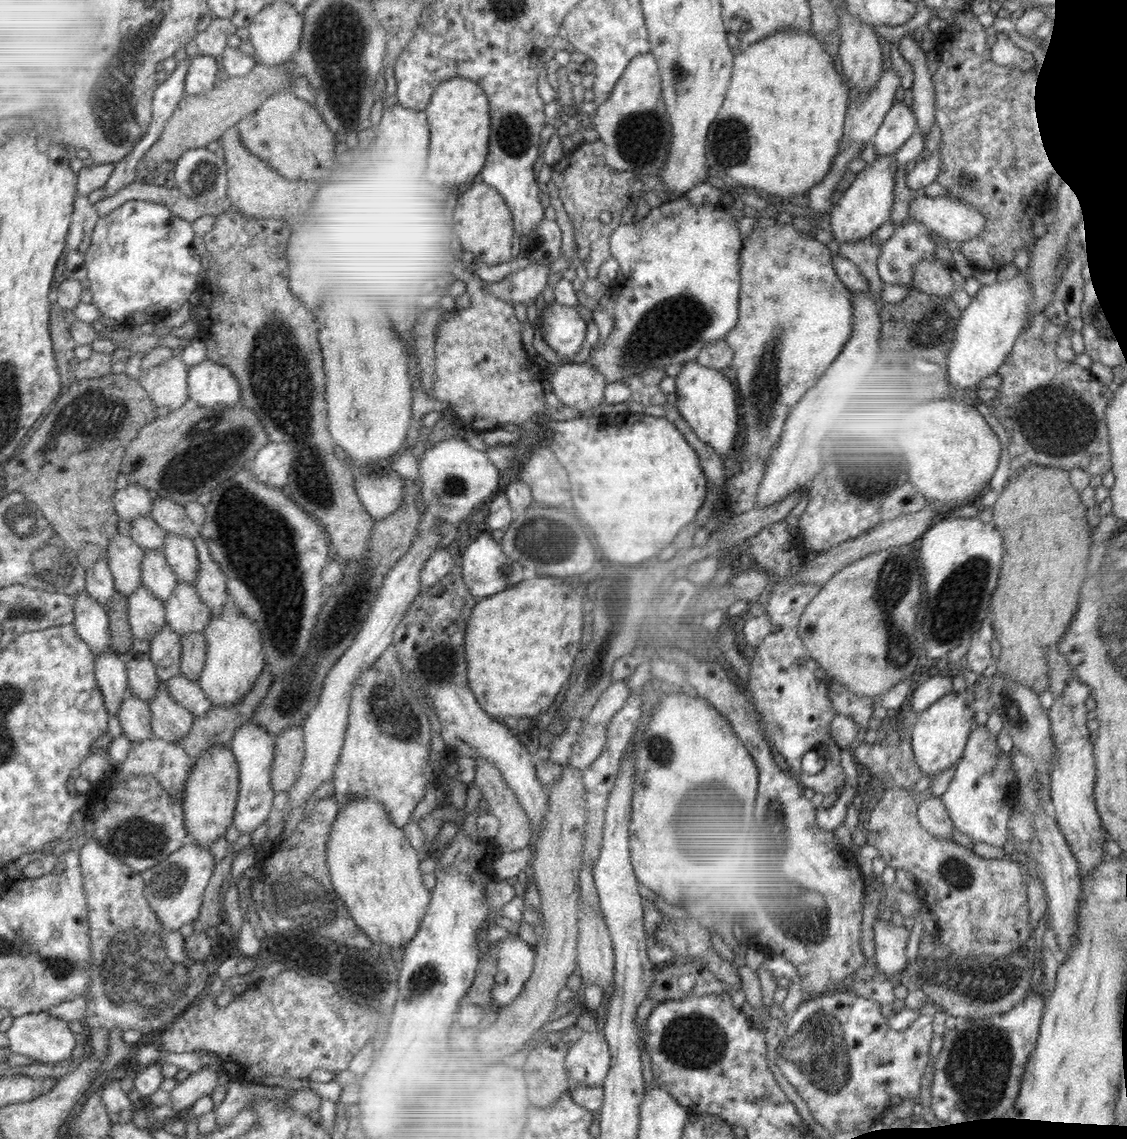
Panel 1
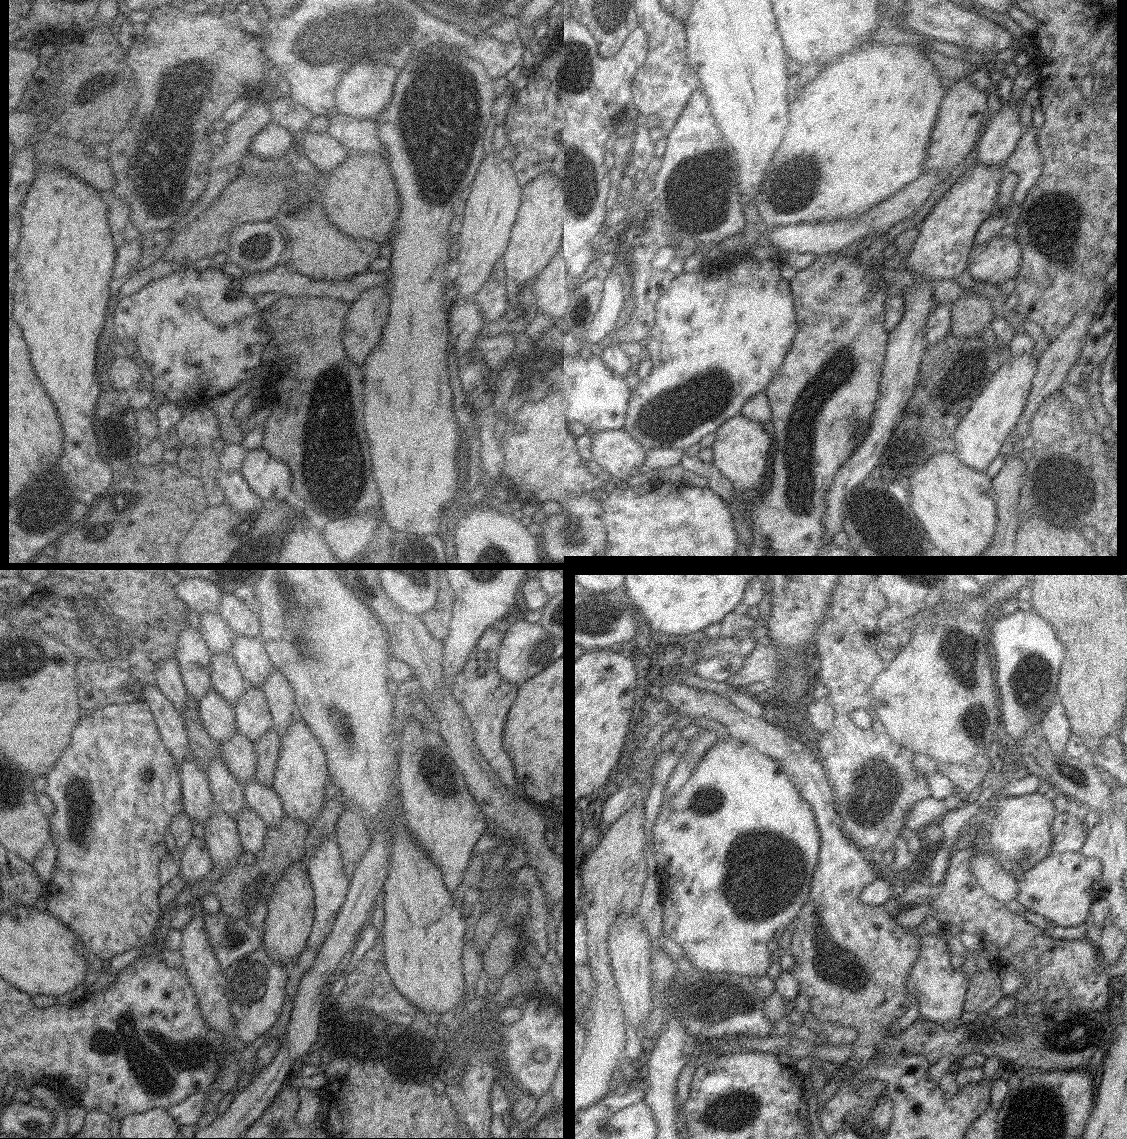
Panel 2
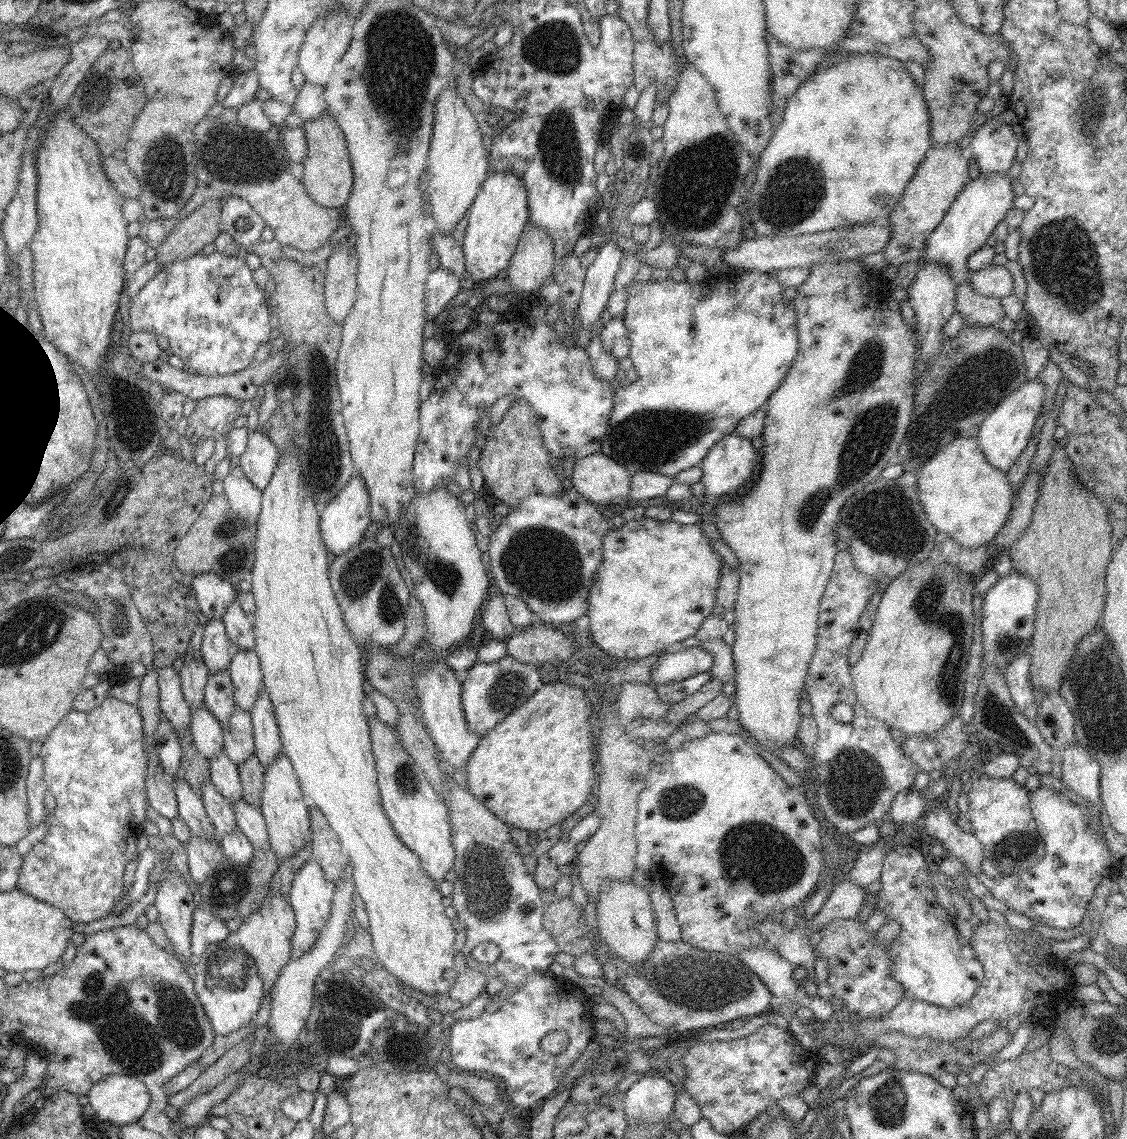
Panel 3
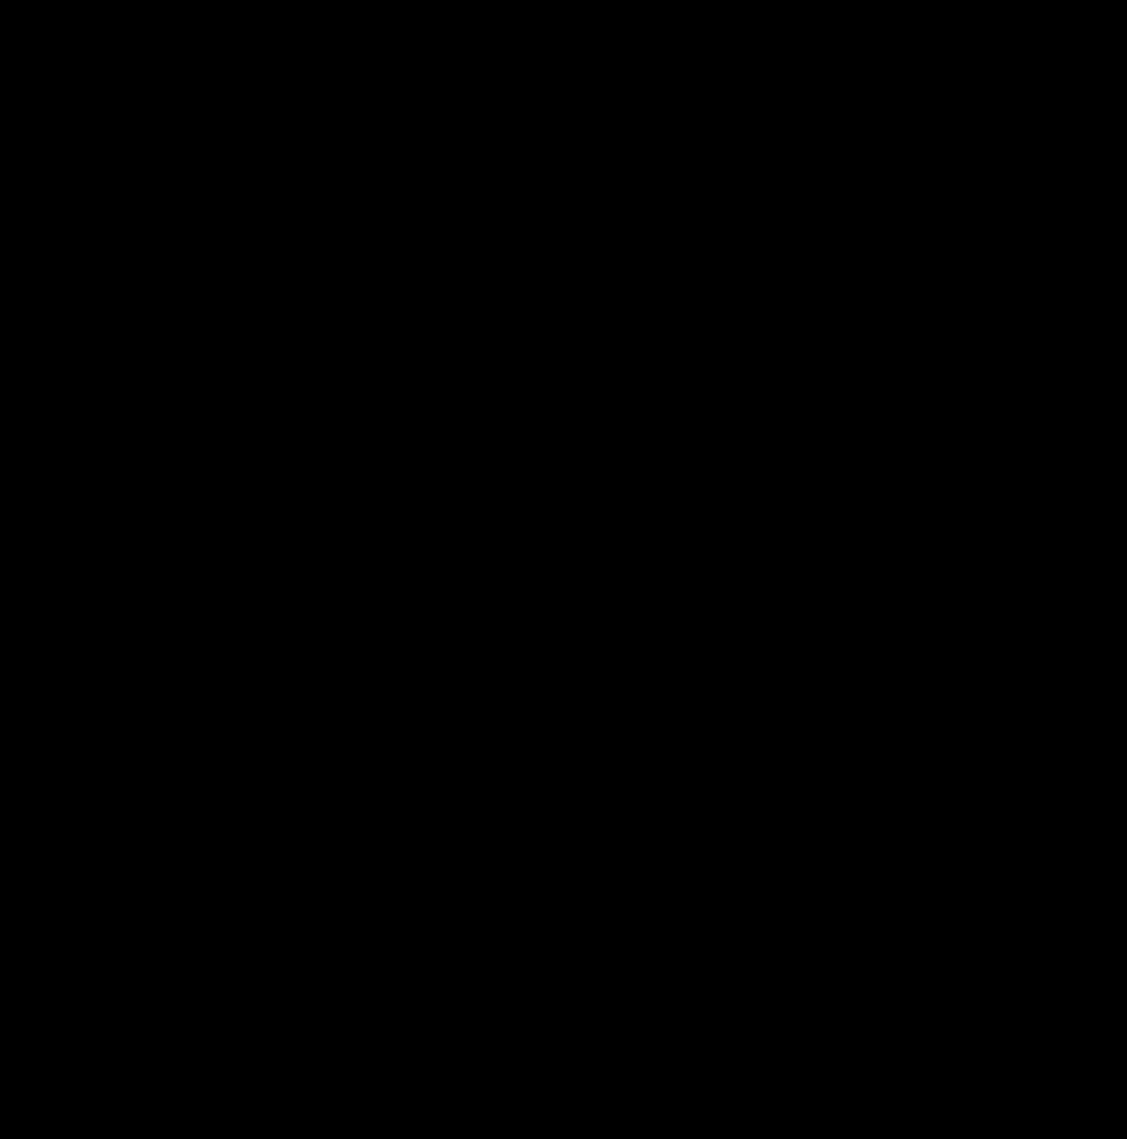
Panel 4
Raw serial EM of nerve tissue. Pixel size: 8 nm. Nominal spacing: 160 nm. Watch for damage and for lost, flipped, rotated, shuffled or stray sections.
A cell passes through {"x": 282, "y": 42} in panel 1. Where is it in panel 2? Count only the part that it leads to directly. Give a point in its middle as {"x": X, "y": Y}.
{"x": 366, "y": 86}

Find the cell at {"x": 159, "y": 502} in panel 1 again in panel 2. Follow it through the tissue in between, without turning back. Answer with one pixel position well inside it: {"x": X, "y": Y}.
{"x": 244, "y": 622}

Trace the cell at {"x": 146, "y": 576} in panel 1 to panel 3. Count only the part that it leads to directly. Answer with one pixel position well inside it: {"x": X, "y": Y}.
{"x": 219, "y": 694}

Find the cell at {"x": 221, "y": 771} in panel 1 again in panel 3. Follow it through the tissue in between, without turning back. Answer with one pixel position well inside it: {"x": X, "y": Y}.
{"x": 267, "y": 938}

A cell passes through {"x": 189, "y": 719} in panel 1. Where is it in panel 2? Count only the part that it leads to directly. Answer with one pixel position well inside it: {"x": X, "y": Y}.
{"x": 252, "y": 830}

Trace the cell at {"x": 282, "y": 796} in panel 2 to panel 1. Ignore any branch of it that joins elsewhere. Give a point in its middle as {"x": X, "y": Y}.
{"x": 234, "y": 658}

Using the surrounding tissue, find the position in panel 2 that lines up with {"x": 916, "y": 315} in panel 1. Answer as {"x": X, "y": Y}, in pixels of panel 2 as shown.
{"x": 950, "y": 372}

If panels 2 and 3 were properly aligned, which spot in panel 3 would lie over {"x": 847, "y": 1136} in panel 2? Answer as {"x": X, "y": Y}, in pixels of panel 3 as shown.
{"x": 869, "y": 1127}

